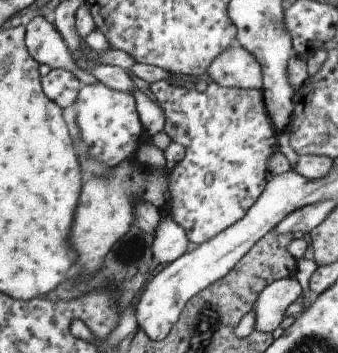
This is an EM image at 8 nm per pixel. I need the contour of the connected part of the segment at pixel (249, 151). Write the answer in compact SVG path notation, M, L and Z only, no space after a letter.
M155 81L149 84L148 90L162 109L165 118L162 131L171 141L182 144L185 152L168 170L169 202L163 213L182 227L188 242L202 244L240 220L259 197L268 178L266 160L276 150L278 135L273 130L260 90L223 87L214 81L195 89Z

